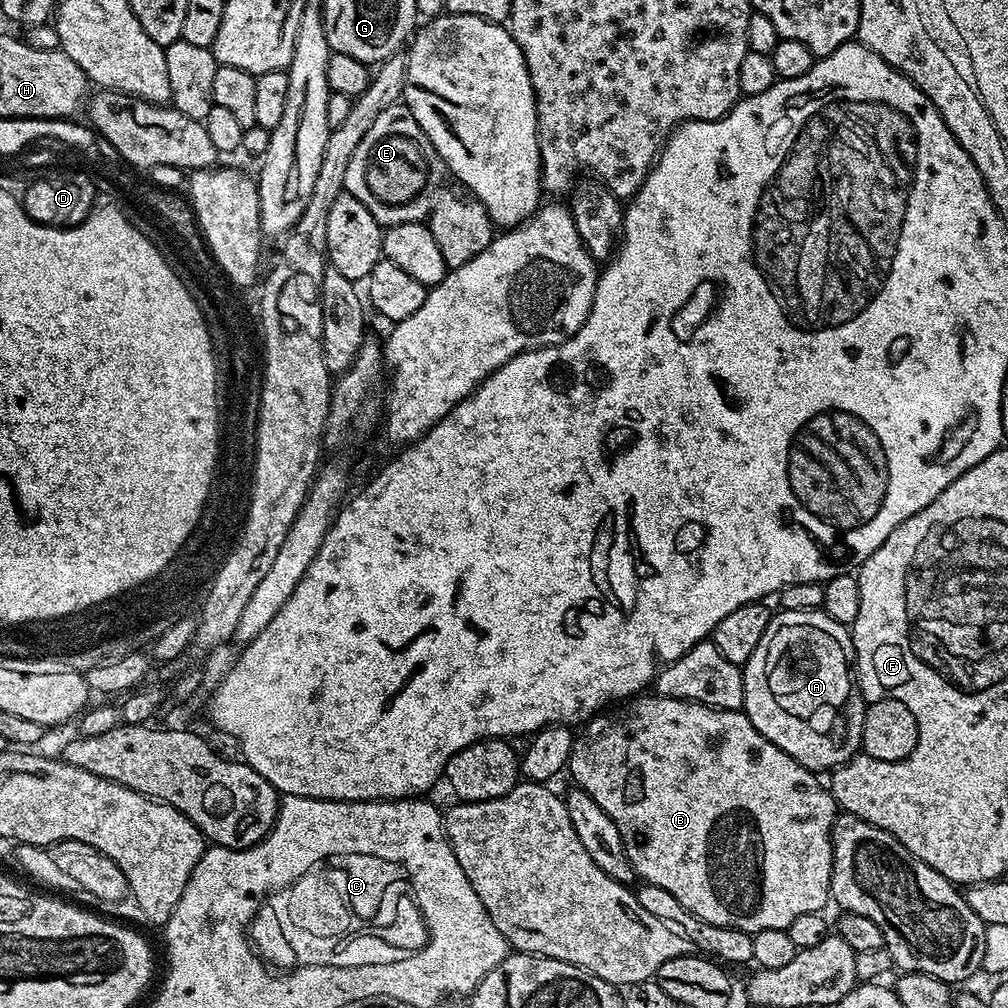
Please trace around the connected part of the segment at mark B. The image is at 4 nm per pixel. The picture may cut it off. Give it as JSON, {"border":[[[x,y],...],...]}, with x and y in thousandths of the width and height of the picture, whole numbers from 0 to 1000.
{"border":[[[636,688],[588,710],[575,724],[567,735],[563,765],[567,766],[571,773],[568,775],[573,781],[581,784],[581,788],[585,788],[585,792],[589,792],[589,796],[593,796],[593,800],[597,800],[597,804],[609,812],[609,819],[613,819],[613,827],[617,827],[627,861],[638,876],[657,879],[661,887],[669,887],[669,891],[673,891],[673,895],[677,895],[677,899],[696,915],[747,927],[769,921],[781,922],[784,915],[796,907],[818,904],[817,900],[823,897],[825,888],[825,820],[831,809],[829,794],[824,785],[818,779],[816,782],[810,775],[813,773],[798,762],[795,755],[789,754],[759,732],[737,704],[725,706],[689,698],[688,694]]]}

